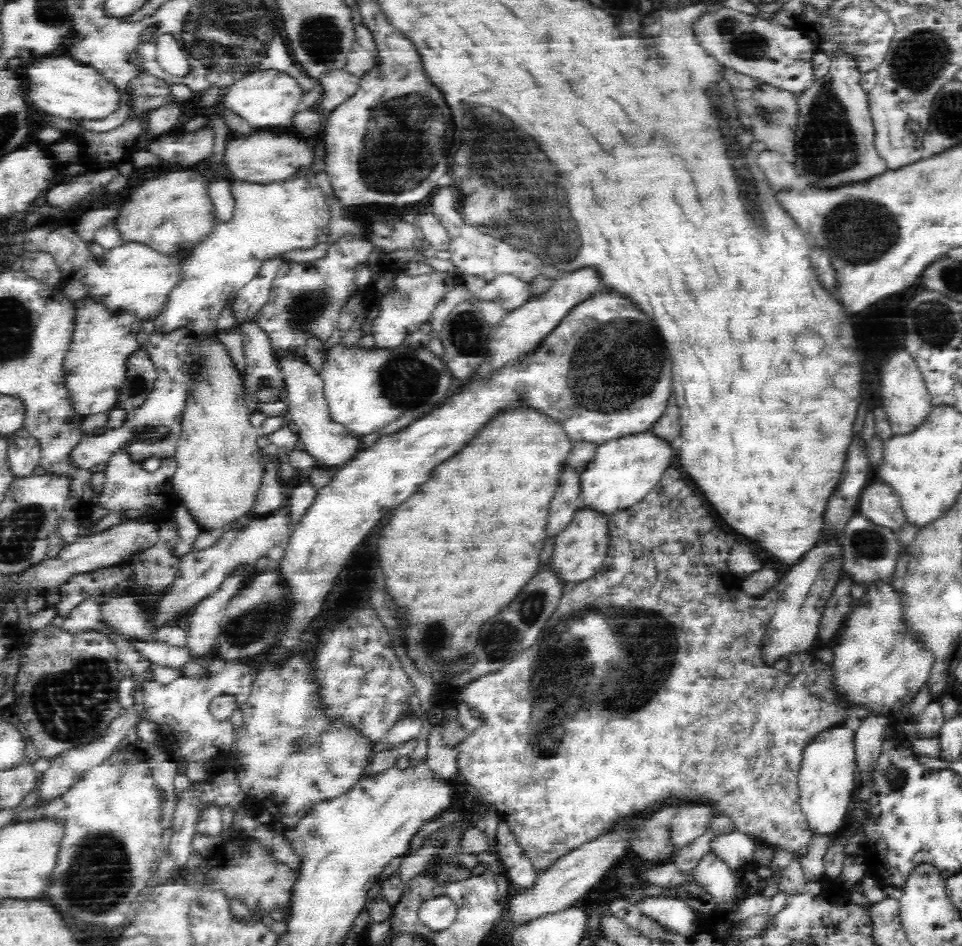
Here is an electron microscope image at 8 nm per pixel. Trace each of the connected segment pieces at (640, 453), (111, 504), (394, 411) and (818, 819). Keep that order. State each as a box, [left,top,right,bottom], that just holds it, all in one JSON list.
[[579,432,674,516],[98,447,181,524],[319,342,454,438],[797,725,857,837]]

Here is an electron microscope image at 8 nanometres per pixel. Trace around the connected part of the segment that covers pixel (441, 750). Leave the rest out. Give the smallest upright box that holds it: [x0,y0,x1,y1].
[422,724,457,780]

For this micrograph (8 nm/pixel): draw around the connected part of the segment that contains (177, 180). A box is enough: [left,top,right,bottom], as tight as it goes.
[114,167,216,256]

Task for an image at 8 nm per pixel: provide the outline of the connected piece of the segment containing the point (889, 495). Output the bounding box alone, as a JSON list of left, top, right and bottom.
[859,480,906,533]

